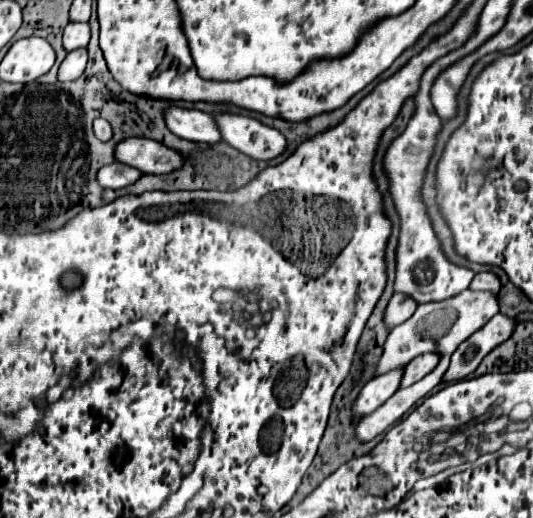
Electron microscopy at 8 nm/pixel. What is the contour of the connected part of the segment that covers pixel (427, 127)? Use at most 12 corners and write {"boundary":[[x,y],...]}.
{"boundary":[[423,74],[385,170],[401,218],[395,292],[437,302],[475,272],[443,254],[421,198],[441,118]]}

